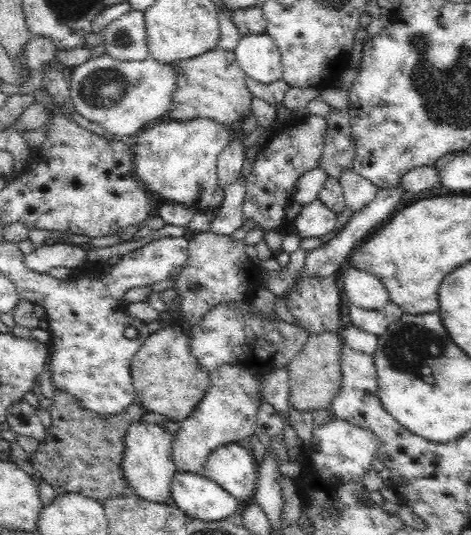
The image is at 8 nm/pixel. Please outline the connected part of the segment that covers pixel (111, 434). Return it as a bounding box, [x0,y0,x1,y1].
[30,389,145,501]

